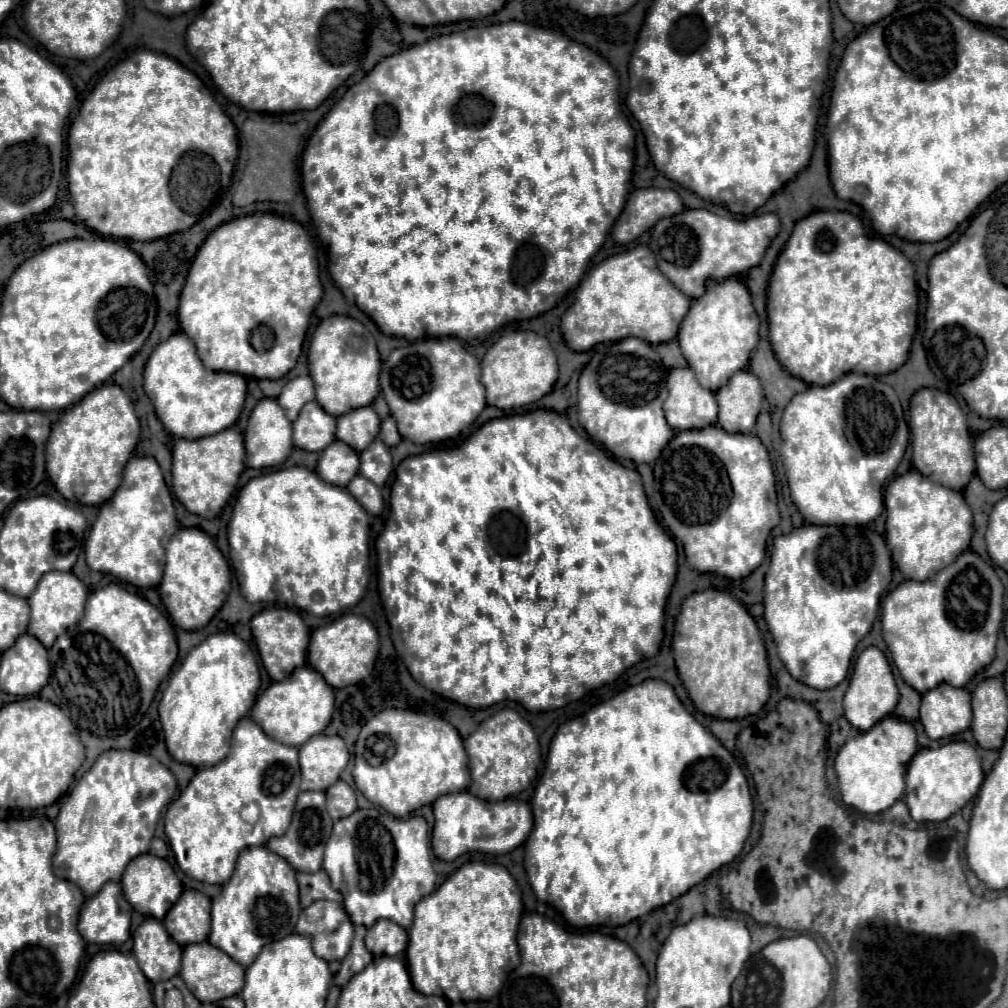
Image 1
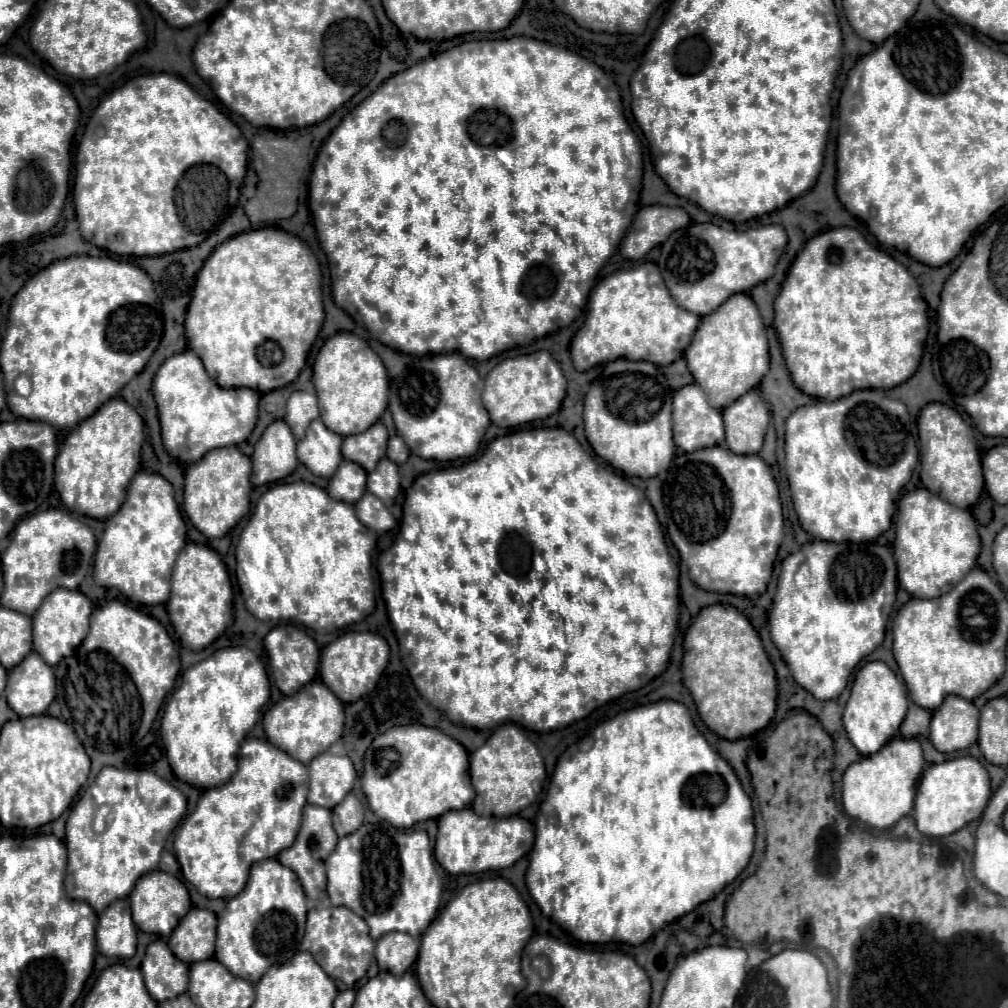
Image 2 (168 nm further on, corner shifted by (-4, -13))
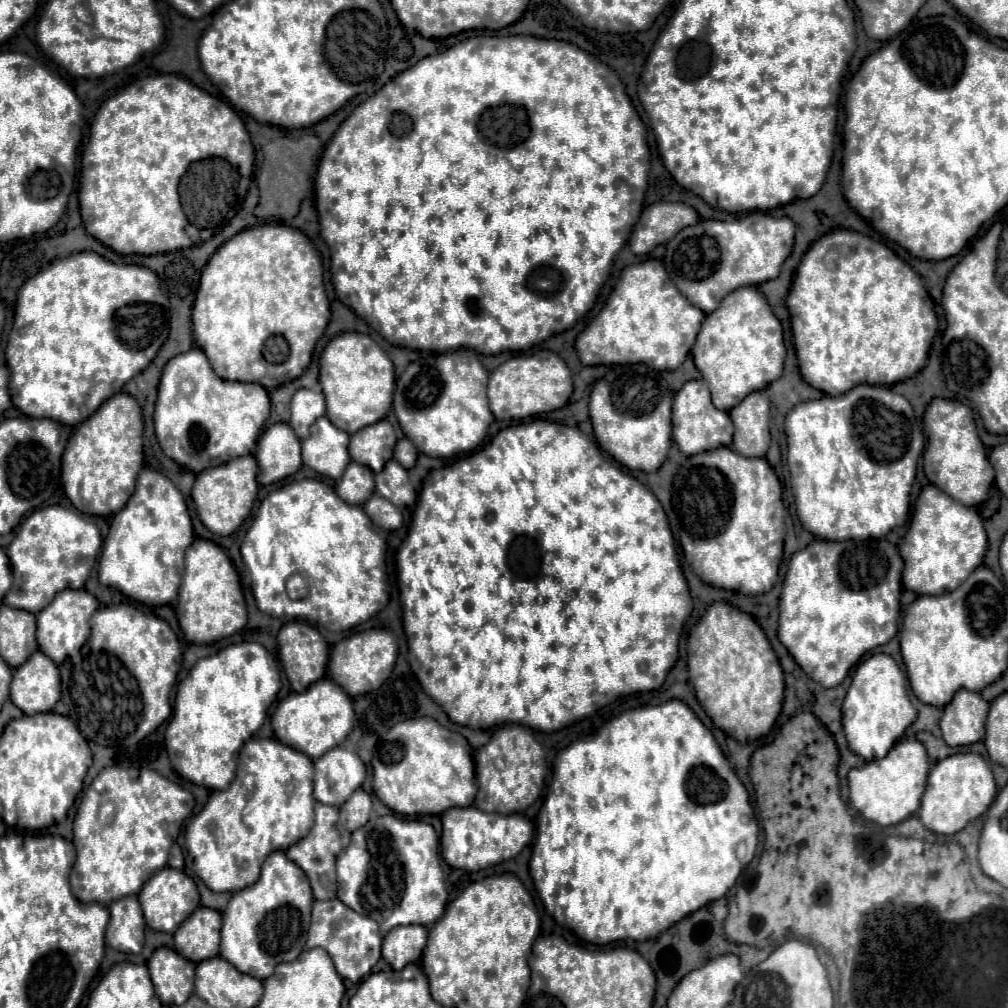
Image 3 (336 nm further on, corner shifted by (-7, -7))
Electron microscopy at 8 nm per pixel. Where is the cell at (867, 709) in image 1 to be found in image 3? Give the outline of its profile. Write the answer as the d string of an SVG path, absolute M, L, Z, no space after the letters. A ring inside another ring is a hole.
M873 654L857 666L845 694L841 714L849 750L865 758L865 762L885 756L885 752L889 752L889 748L893 748L893 744L915 722L917 710L907 694L907 678L889 654Z

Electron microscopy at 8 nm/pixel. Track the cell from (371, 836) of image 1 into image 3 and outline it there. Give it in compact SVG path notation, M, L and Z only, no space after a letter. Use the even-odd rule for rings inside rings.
M393 814L371 818L363 828L351 834L351 844L337 856L337 898L359 914L373 918L385 936L395 926L435 924L447 904L445 876L439 864L439 842L431 824L419 820L403 820Z

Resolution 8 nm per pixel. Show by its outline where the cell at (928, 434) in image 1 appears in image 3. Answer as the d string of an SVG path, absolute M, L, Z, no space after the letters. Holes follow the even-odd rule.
M935 398L923 416L927 448L923 452L923 470L931 484L941 488L965 506L979 506L985 502L993 484L993 466L987 460L987 450L979 440L971 408L957 400Z

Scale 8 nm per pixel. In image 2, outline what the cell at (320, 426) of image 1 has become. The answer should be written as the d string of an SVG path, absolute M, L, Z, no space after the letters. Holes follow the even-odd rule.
M316 418L310 424L310 430L306 430L306 436L298 440L298 460L314 470L316 476L330 478L342 462L340 446L342 436L326 430L322 420Z

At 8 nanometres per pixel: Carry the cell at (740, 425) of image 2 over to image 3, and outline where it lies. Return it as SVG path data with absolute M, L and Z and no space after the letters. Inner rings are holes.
M751 392L729 416L735 424L733 450L743 456L765 456L769 450L769 412L771 402L765 392Z

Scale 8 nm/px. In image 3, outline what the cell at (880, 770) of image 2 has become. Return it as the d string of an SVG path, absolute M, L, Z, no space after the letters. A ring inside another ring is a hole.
M919 740L897 742L885 758L867 762L861 768L849 772L849 800L863 818L879 826L895 826L919 810L921 796L925 792L929 774L929 756Z

